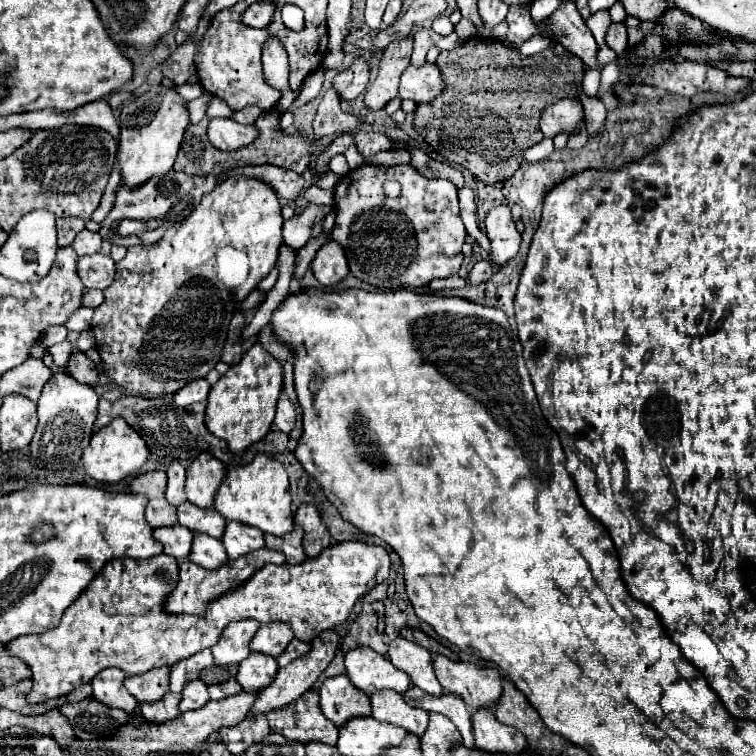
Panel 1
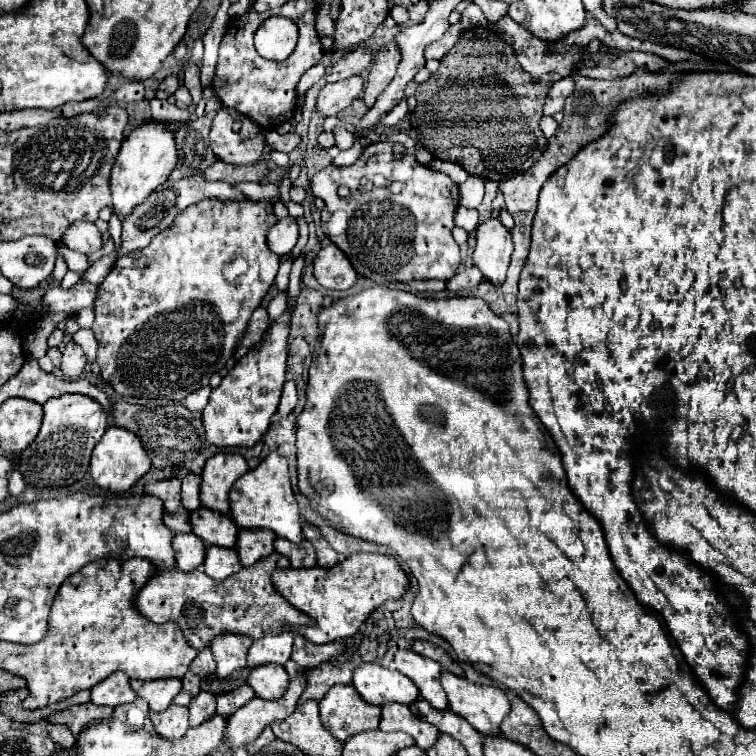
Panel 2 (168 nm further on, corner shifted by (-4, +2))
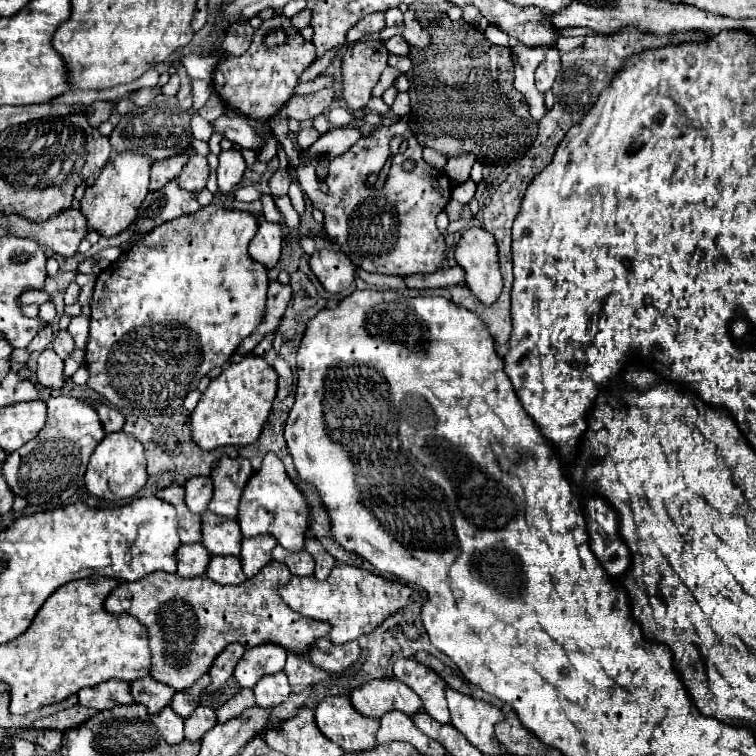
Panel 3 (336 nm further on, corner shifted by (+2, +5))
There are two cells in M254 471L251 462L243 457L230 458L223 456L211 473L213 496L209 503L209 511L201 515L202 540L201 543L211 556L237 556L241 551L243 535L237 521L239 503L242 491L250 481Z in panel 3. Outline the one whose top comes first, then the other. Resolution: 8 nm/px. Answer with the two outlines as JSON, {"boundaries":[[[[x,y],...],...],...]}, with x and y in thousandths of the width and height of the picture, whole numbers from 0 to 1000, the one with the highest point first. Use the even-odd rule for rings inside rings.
{"boundaries":[[[[296,602],[279,626],[282,656],[276,677],[313,687],[320,649],[335,626],[331,608],[321,604],[307,607]]],[[[276,676],[267,680],[266,687],[266,718],[279,735],[316,737],[321,708],[313,687],[296,685]]]]}

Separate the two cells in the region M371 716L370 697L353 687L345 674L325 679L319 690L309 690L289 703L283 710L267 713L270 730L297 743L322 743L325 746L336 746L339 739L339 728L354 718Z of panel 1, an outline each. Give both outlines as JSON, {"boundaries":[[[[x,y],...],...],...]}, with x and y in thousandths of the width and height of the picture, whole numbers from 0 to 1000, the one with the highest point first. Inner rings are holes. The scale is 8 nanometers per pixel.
{"boundaries":[[[[456,892],[430,898],[419,917],[429,948],[446,963],[468,950],[491,947],[489,922],[467,909]]],[[[409,913],[374,939],[353,943],[357,966],[393,983],[426,983],[444,987],[448,963],[427,946],[419,913]]]]}

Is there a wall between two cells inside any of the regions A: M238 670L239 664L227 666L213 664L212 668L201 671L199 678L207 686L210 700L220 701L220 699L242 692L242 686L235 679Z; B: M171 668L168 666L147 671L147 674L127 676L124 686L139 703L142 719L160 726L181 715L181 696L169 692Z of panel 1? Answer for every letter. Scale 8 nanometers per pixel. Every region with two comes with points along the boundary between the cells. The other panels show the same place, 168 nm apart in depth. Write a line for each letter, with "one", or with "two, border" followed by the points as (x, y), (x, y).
A: two, border (234, 677), (231, 676), (226, 680), (207, 686)
B: two, border (169, 692), (158, 701), (139, 704)

